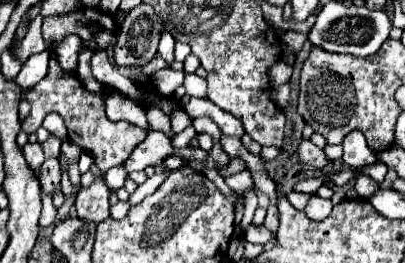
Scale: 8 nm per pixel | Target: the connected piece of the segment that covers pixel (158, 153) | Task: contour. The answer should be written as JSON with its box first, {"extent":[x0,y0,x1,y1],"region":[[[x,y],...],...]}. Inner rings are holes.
{"extent":[125,130,183,174],"region":[[[149,130],[147,138],[133,150],[133,154],[127,158],[125,162],[125,172],[131,174],[135,170],[143,170],[145,166],[155,166],[159,160],[163,160],[165,156],[181,156],[183,158],[183,148],[175,150],[171,146],[171,140],[165,132],[159,130]]]}

